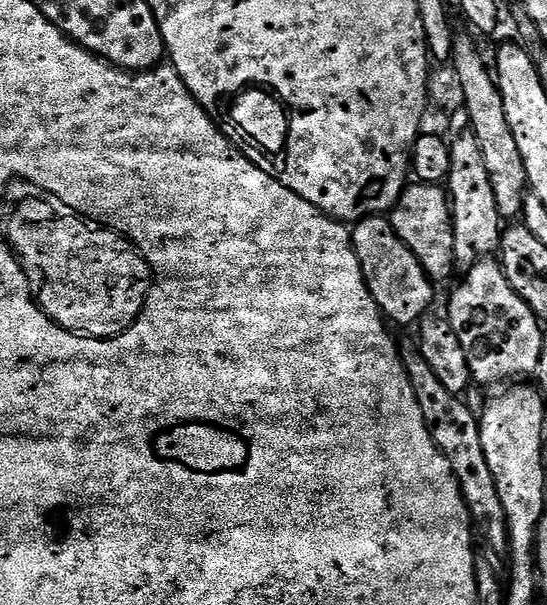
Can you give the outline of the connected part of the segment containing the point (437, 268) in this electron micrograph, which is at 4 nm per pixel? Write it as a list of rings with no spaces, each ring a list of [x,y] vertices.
[[[413,182],[406,187],[401,201],[391,213],[395,234],[419,258],[423,270],[430,280],[440,282],[455,269],[455,242],[453,241],[453,209],[450,197],[444,187]]]

